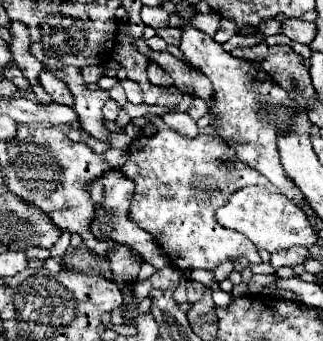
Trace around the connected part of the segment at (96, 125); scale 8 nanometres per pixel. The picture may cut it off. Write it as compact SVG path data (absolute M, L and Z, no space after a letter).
M45 68L45 70L49 70L49 74L53 74L55 78L63 80L67 84L67 88L71 90L71 94L75 98L73 110L77 112L83 130L101 142L107 140L109 132L103 126L101 108L109 98L109 90L89 90L81 78L79 68L61 68L61 70L59 68Z

